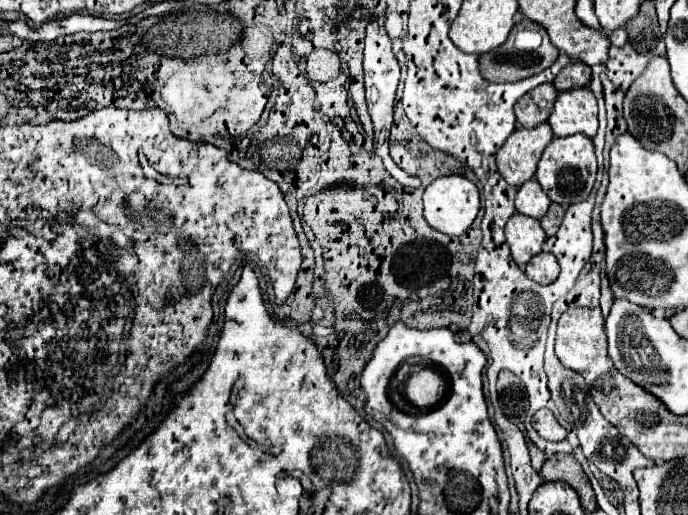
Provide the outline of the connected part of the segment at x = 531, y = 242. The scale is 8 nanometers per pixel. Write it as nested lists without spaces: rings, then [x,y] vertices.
[[[516,213],[506,223],[506,241],[510,245],[514,261],[518,265],[526,265],[534,255],[542,253],[542,243],[546,241],[546,233],[538,219]]]

